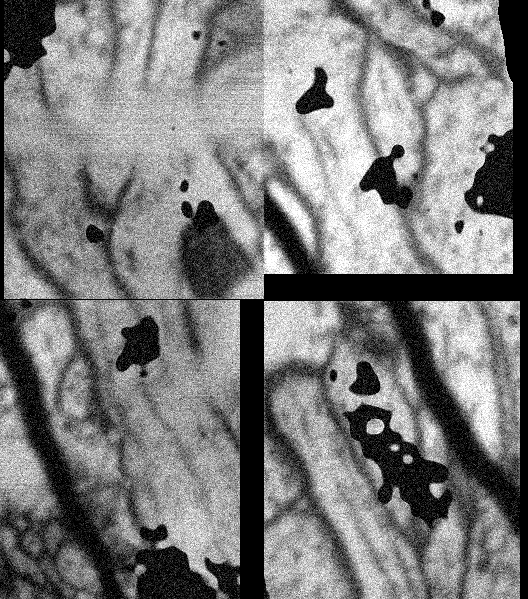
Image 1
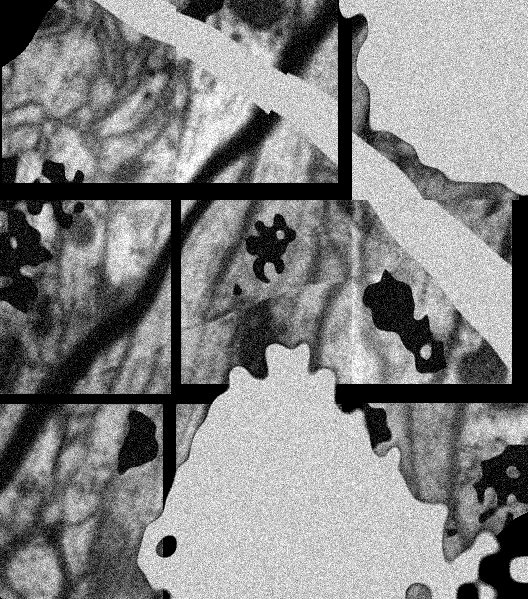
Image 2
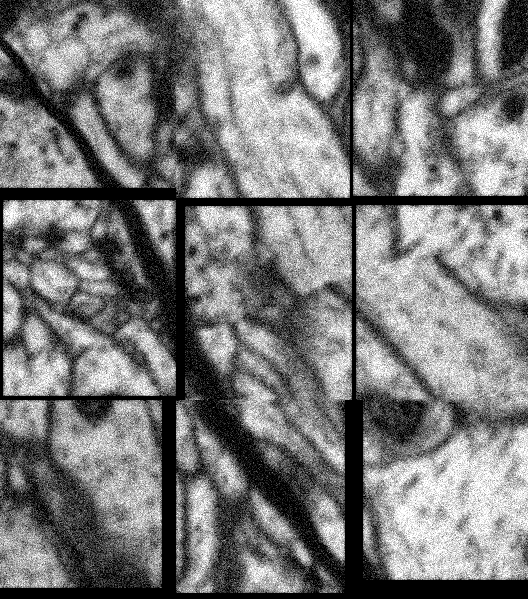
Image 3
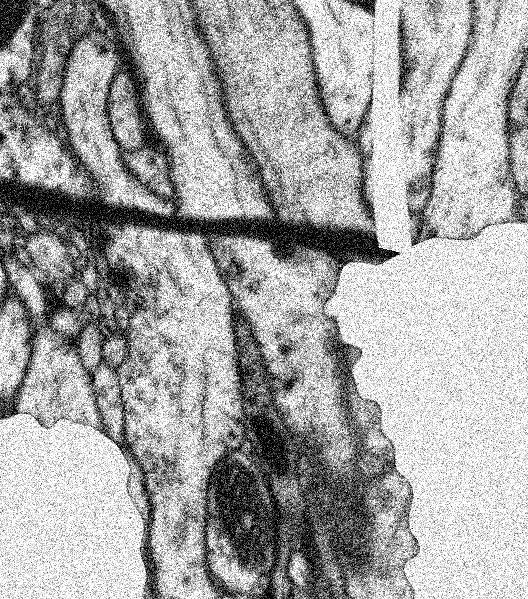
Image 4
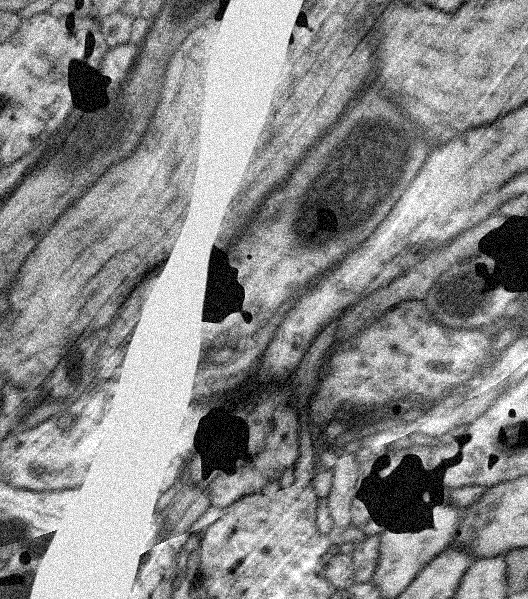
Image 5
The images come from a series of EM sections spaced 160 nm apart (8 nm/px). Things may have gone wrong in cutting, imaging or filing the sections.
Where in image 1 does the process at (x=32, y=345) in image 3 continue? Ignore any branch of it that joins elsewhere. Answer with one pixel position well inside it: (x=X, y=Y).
(x=19, y=561)

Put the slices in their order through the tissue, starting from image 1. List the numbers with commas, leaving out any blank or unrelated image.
1, 4, 3, 5, 2

